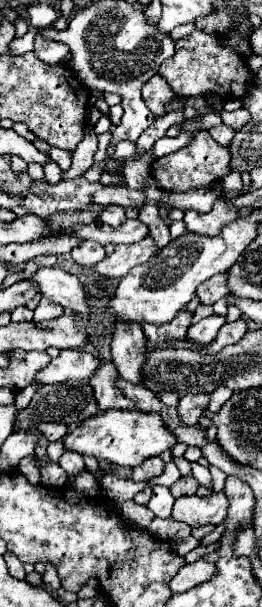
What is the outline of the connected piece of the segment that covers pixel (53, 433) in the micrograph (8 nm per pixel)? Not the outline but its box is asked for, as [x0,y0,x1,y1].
[35,422,67,440]

